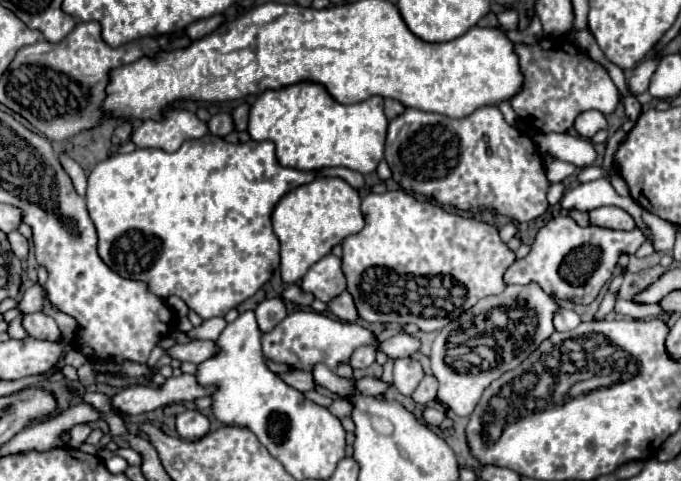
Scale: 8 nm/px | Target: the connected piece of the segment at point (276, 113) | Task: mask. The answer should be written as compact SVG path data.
M297 83L279 91L263 91L255 99L249 111L247 133L253 141L273 141L283 167L299 171L347 167L367 175L383 159L387 117L383 113L383 97L341 105L331 99L323 85Z

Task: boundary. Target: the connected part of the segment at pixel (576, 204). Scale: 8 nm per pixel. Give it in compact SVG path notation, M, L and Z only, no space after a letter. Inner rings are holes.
M597 179L591 183L581 183L577 187L573 187L571 191L567 191L561 199L561 207L563 209L577 209L577 211L591 211L603 205L615 205L625 209L637 223L637 227L645 233L645 237L649 241L653 241L653 233L649 229L649 225L641 219L639 211L643 211L633 199L625 199L621 195L617 195L617 191L611 187L611 183L607 179Z

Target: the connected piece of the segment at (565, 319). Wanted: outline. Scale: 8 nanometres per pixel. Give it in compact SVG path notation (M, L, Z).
M559 307L559 309L555 311L555 315L553 315L553 325L555 325L557 331L571 331L571 329L575 329L579 323L581 323L581 317L579 317L575 311L565 309L565 307Z

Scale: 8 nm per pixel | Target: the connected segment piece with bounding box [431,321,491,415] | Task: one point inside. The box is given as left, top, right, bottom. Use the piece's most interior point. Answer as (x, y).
(459, 391)

